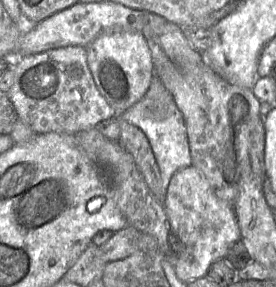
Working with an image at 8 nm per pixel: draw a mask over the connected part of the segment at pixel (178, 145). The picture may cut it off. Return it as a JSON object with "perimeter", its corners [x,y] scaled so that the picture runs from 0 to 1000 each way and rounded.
{"perimeter":[[[645,380],[591,418],[529,411],[457,425],[504,446],[536,484],[601,676],[623,613],[696,571],[670,415]]]}

